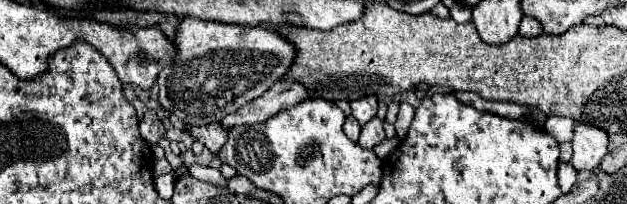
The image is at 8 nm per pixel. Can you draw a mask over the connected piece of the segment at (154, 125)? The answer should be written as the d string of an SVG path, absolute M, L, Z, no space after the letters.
M151 109L146 112L143 119L139 122L139 129L141 135L147 139L147 143L153 145L153 147L159 145L159 141L167 137L167 131L165 131L163 123L159 121L159 117Z

